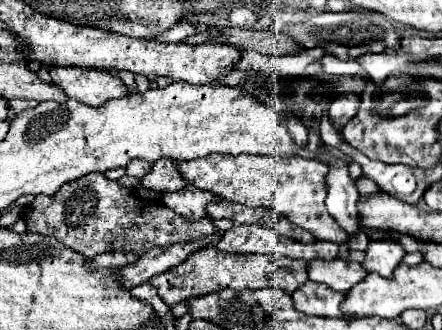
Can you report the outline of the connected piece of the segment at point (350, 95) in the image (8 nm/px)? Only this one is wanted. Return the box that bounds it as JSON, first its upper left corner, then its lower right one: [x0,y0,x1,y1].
[330,92,360,126]

